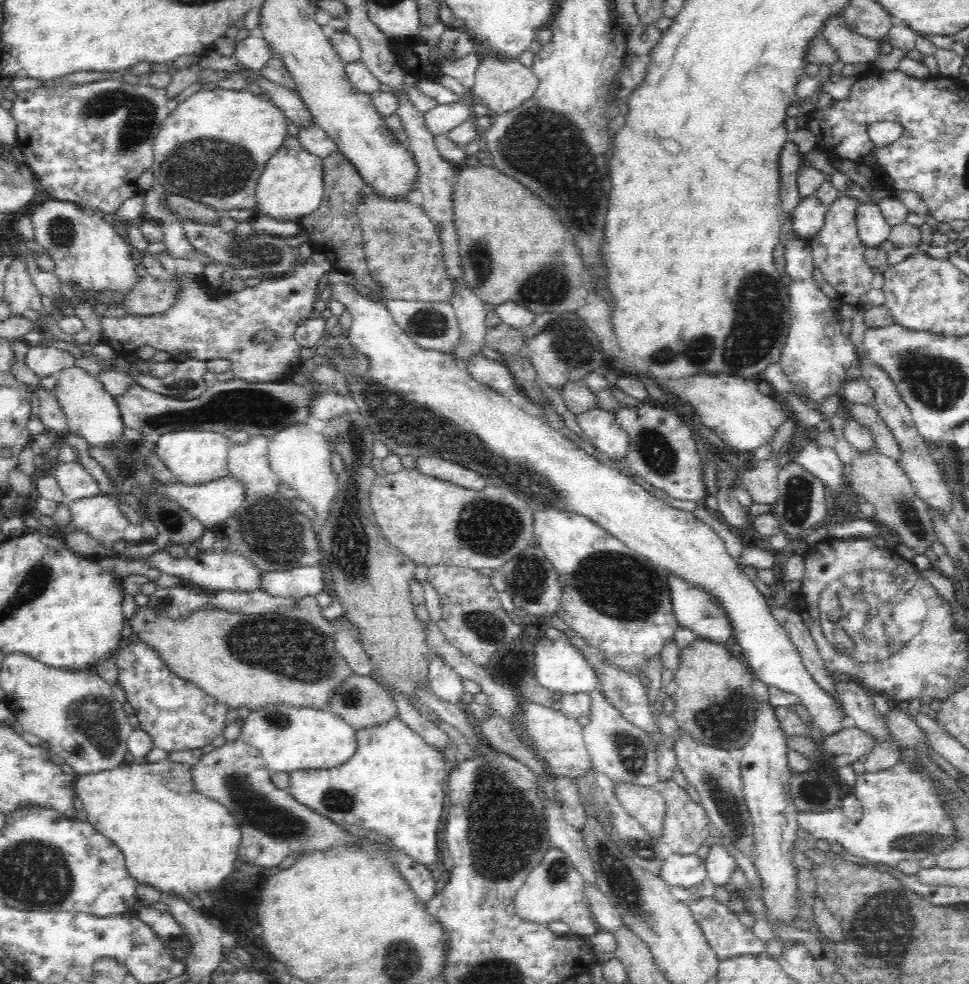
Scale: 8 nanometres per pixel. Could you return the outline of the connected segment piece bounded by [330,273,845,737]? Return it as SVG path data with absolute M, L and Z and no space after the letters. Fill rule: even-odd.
M334 273L332 275L332 280L330 282L330 287L332 289L333 295L331 298L334 298L342 305L344 305L344 310L348 310L348 313L352 317L352 327L344 333L348 343L354 347L354 350L358 353L364 355L365 359L370 359L370 368L364 376L350 376L347 378L347 386L350 390L350 397L352 402L358 407L358 413L362 415L365 419L369 428L373 434L376 434L378 440L381 440L389 450L389 454L396 454L399 457L402 456L439 456L444 458L444 460L451 460L456 462L456 464L469 469L474 470L476 473L482 476L490 476L488 482L492 483L498 487L505 488L506 490L512 490L514 494L519 499L522 499L528 503L528 506L532 507L534 511L545 509L546 507L554 507L554 509L560 509L564 511L572 511L574 513L582 514L594 521L598 526L602 527L609 535L620 540L624 543L629 549L634 553L638 553L640 556L643 556L646 560L653 562L658 568L663 572L674 573L682 578L688 583L692 583L696 586L704 587L718 603L720 607L728 614L728 619L730 620L730 625L732 625L732 632L734 631L734 638L740 646L742 654L744 654L744 663L753 673L754 678L764 682L767 688L777 688L784 692L788 692L798 697L798 702L806 706L808 714L811 718L814 719L815 725L820 728L822 736L827 737L837 732L840 732L842 729L842 719L845 716L845 713L838 701L834 699L826 691L822 690L818 683L812 678L812 675L806 670L804 663L801 661L801 656L797 651L797 648L792 644L792 641L789 639L787 632L783 629L783 626L780 626L780 623L774 619L774 616L771 614L770 607L768 603L764 600L764 595L760 593L752 581L744 574L744 571L738 567L738 564L732 559L732 557L726 551L724 547L724 542L720 536L714 531L712 527L708 524L700 521L690 511L683 511L670 504L662 501L660 498L657 498L654 494L650 493L648 490L644 489L641 485L635 483L632 477L625 476L616 469L608 468L604 466L602 462L598 461L594 456L586 453L583 449L580 449L574 444L574 441L571 441L565 437L562 433L559 433L555 429L552 429L548 424L547 419L538 416L530 416L526 414L519 404L516 404L514 401L510 401L508 398L500 395L498 392L491 390L489 386L485 384L478 383L471 378L471 375L467 372L465 368L461 368L453 359L451 354L445 354L444 352L438 352L436 350L423 350L411 340L396 324L396 321L393 319L393 316L390 314L390 311L387 309L387 306L380 300L370 299L368 296L360 293L358 289L354 287L354 284L348 280L345 276Z

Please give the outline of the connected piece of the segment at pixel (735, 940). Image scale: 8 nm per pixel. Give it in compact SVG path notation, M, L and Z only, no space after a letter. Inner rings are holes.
M704 897L689 904L690 912L708 940L708 945L715 951L719 962L736 958L736 956L756 956L765 952L765 947L750 927L740 923L738 915L730 912L727 905L720 903L716 897Z

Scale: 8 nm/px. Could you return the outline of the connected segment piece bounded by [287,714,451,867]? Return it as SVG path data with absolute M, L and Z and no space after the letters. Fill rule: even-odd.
M398 714L387 723L356 730L355 737L357 749L348 762L331 769L294 771L287 791L336 825L374 830L414 862L436 865L437 829L451 771L445 755L414 733Z

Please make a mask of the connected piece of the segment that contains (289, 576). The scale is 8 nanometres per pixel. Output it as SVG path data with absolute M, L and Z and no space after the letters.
M319 564L299 566L294 570L262 572L260 589L272 596L300 599L320 594L324 588L324 577Z

